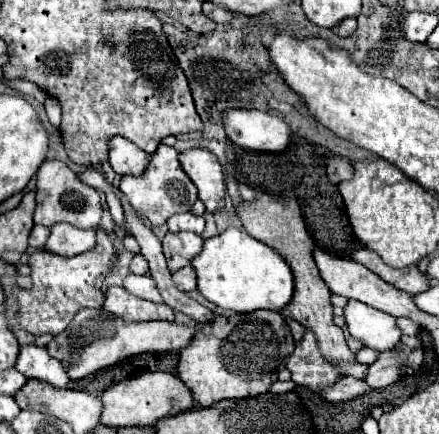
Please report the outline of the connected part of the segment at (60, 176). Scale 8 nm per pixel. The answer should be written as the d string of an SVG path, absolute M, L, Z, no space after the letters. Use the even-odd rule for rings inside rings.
M44 160L36 174L36 210L34 224L54 226L58 222L68 222L78 228L96 228L102 218L102 202L98 192L84 184L64 162Z

